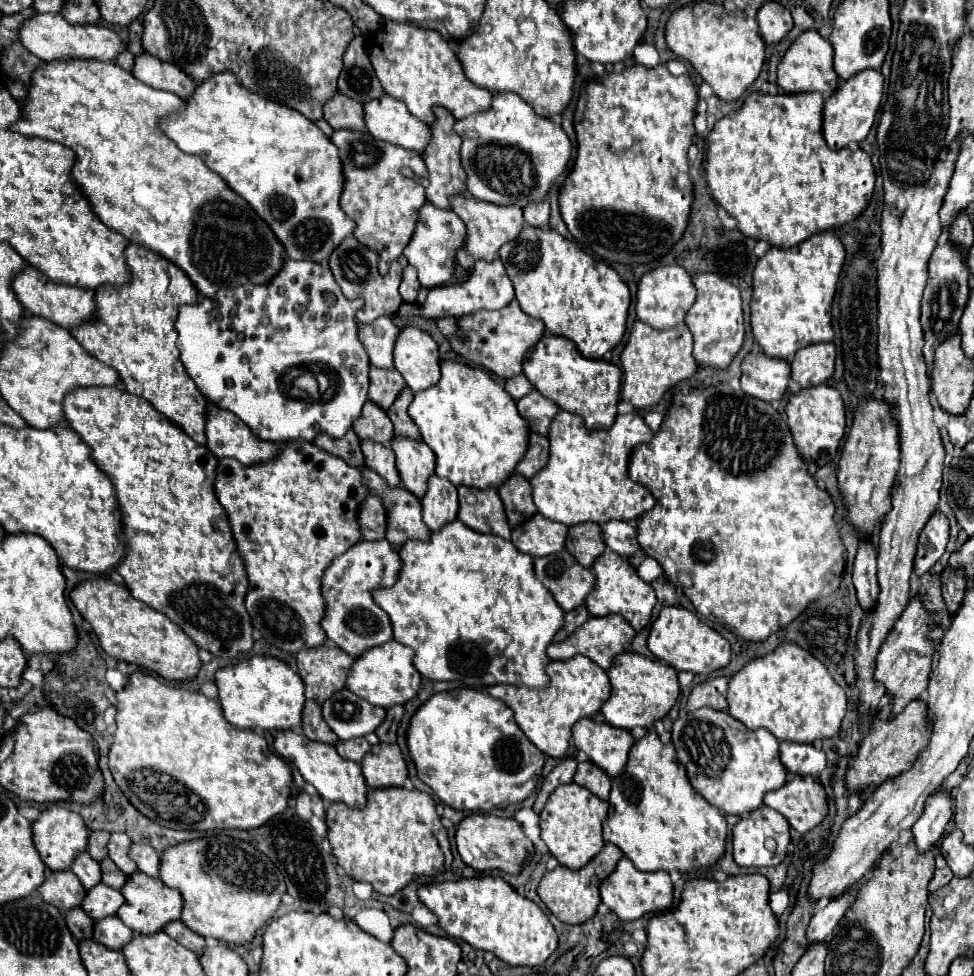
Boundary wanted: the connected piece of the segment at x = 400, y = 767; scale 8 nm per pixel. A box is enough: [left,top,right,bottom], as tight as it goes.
[360,744,408,788]

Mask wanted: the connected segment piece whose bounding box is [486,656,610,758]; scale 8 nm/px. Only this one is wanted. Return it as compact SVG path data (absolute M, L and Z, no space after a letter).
M574 656L570 660L552 660L548 662L546 672L550 684L544 690L524 686L488 686L486 692L494 698L504 700L514 710L516 724L534 746L552 758L562 758L572 738L572 726L580 718L594 716L600 710L604 700L610 698L610 682L598 664L584 656Z

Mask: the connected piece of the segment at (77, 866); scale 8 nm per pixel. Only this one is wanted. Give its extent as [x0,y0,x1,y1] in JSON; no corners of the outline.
[70,852,100,890]

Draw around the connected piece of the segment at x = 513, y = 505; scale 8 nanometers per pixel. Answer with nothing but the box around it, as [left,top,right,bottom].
[500,472,536,528]

